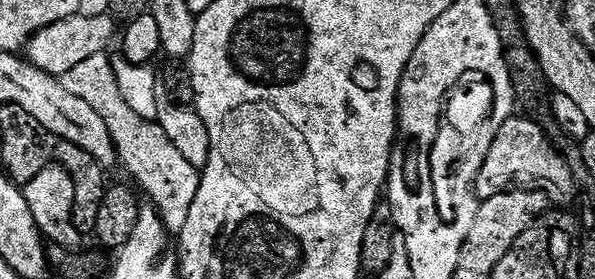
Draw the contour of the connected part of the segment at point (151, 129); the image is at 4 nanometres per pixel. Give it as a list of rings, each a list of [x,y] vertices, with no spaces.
[[[103,52],[99,55],[91,55],[91,59],[79,63],[79,67],[67,71],[60,80],[63,87],[67,87],[67,91],[71,91],[71,95],[83,99],[103,119],[103,123],[107,125],[107,131],[111,131],[113,144],[117,147],[118,162],[122,166],[125,164],[130,175],[145,188],[146,195],[153,200],[150,201],[152,208],[161,214],[161,221],[169,234],[180,235],[187,223],[187,215],[191,215],[191,203],[195,203],[201,173],[191,163],[187,163],[187,159],[183,159],[183,154],[175,147],[175,143],[171,143],[171,139],[167,139],[161,125],[158,125],[156,121],[143,119],[141,115],[135,115],[135,111],[131,111],[131,103],[127,103],[127,99],[123,99],[123,91],[119,91],[119,83],[113,70],[110,54]]]

